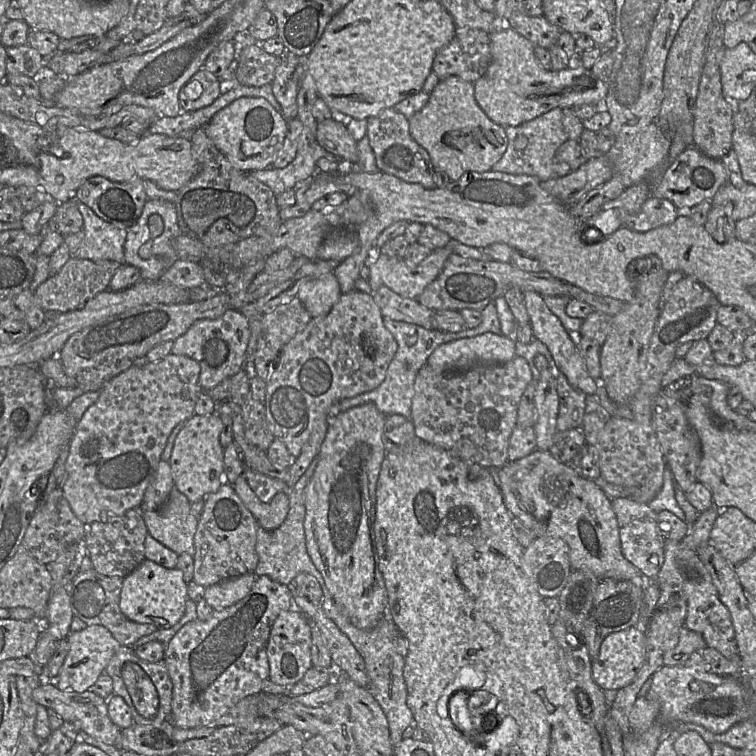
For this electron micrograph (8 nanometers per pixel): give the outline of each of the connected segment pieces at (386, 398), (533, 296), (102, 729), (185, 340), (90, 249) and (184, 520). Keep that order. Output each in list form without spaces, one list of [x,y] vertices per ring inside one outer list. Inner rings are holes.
[[[495,301],[490,302],[482,311],[482,321],[474,328],[465,329],[461,332],[444,332],[440,330],[427,330],[422,326],[404,321],[395,321],[383,316],[384,327],[393,335],[397,342],[397,351],[391,360],[383,382],[374,390],[359,394],[351,398],[344,398],[340,403],[340,412],[366,403],[374,403],[377,409],[384,415],[398,414],[407,420],[411,417],[412,398],[414,395],[414,380],[421,367],[426,365],[429,356],[441,344],[477,336],[486,332],[501,334],[500,322],[496,311]],[[417,334],[417,341],[413,345],[407,344],[407,337]]]
[[[525,291],[523,292],[523,299],[530,317],[530,325],[534,338],[548,348],[559,371],[565,375],[573,388],[584,392],[586,395],[595,394],[598,388],[597,380],[593,379],[587,372],[585,362],[577,346],[572,341],[558,317],[547,307],[543,296],[535,291]]]
[[[44,681],[34,689],[32,697],[38,705],[54,710],[63,721],[73,723],[80,731],[105,744],[113,745],[117,748],[120,747],[121,729],[110,720],[106,700],[92,690],[86,690],[82,693],[60,690],[53,682]]]
[[[229,309],[215,319],[201,319],[173,342],[171,353],[194,359],[200,366],[199,385],[208,391],[224,379],[243,369],[250,337],[247,318],[236,309]]]
[[[79,200],[76,204],[83,216],[84,239],[72,258],[112,260],[125,264],[124,243],[127,230],[106,222]]]
[[[175,486],[167,501],[156,510],[142,511],[148,533],[180,555],[194,554],[194,535],[198,518],[191,512],[191,502]]]

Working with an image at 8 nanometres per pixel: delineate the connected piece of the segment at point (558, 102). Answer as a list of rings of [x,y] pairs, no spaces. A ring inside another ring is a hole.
[[[503,26],[489,34],[491,61],[485,72],[474,82],[474,97],[484,113],[501,126],[519,126],[524,122],[554,109],[573,108],[577,105],[595,105],[601,107],[607,94],[606,82],[595,77],[591,71],[580,63],[563,70],[545,70],[535,55],[535,46],[528,39],[509,26]]]

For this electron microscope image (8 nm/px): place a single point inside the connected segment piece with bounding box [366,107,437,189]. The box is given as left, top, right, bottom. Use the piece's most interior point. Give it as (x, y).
(396, 152)

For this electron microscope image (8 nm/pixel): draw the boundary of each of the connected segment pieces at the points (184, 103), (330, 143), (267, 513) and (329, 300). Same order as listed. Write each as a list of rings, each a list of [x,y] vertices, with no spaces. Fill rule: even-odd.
[[[201,68],[181,88],[179,103],[182,111],[194,112],[211,105],[224,91],[225,85],[212,73]]]
[[[333,119],[318,122],[315,140],[327,152],[341,157],[344,168],[355,167],[359,159],[357,142],[341,122]]]
[[[243,475],[239,476],[232,486],[263,529],[273,531],[284,522],[289,507],[287,494],[279,492],[270,502],[262,502],[252,491]]]
[[[333,272],[323,274],[304,283],[297,293],[312,317],[327,315],[342,292]]]

